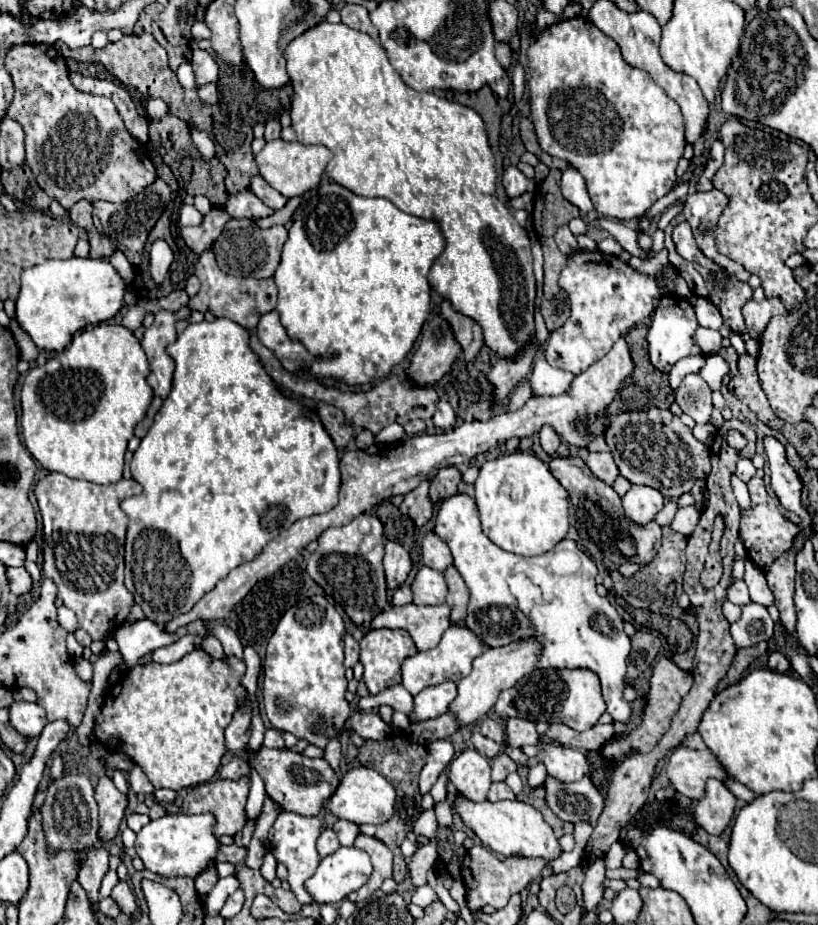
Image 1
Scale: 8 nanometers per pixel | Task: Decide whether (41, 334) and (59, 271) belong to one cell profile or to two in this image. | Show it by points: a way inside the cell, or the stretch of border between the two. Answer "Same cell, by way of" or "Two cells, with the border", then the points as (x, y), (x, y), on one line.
Same cell, by way of (51, 303)

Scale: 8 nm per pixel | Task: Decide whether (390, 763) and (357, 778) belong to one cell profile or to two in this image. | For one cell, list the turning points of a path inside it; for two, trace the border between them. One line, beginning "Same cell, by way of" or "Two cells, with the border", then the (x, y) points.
Two cells, with the border (359, 826), (365, 824), (379, 825), (389, 821), (389, 818), (392, 818), (397, 797), (396, 788), (390, 781), (382, 777), (375, 769), (360, 765)

